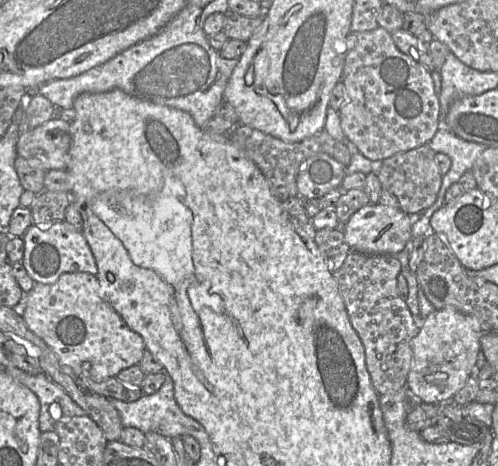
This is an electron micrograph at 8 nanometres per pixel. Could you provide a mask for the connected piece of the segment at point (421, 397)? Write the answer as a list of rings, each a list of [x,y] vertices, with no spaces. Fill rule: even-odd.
[[[453,308],[431,312],[411,341],[413,356],[407,388],[413,403],[440,404],[451,400],[472,376],[477,355],[481,350],[482,334],[474,319]]]

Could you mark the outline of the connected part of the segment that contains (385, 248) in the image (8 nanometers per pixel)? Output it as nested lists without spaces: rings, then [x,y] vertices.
[[[368,203],[357,210],[345,223],[344,237],[352,250],[366,254],[395,255],[412,239],[410,217],[399,207]]]

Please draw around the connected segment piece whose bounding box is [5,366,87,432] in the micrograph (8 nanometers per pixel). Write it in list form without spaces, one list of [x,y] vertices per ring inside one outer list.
[[[6,366],[6,372],[17,382],[31,390],[40,403],[39,429],[52,431],[58,421],[66,421],[74,416],[87,415],[58,384],[44,373],[32,375],[19,368]]]

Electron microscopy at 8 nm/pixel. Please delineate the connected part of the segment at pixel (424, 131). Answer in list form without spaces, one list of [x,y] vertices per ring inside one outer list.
[[[381,26],[350,35],[342,82],[345,100],[339,109],[341,128],[346,140],[370,160],[384,160],[392,155],[428,144],[441,127],[440,101],[431,72],[421,63],[401,52],[392,36]]]

